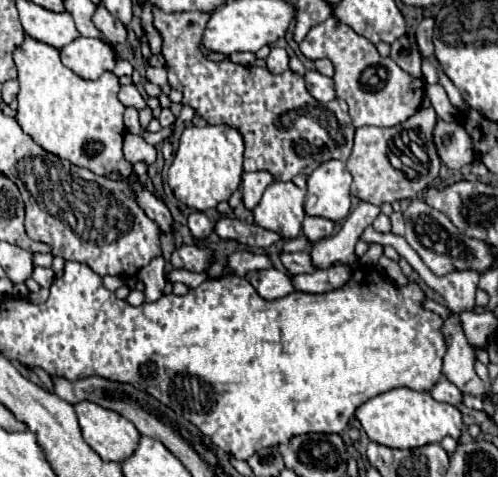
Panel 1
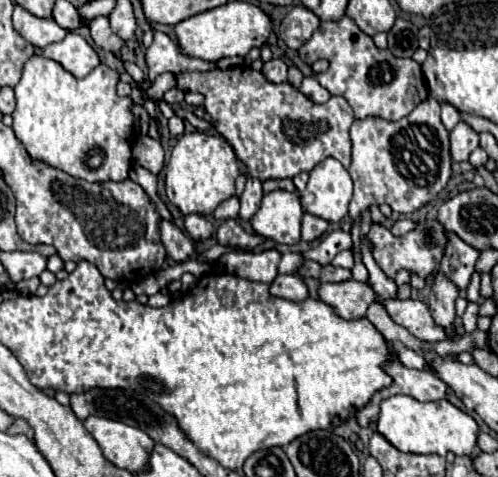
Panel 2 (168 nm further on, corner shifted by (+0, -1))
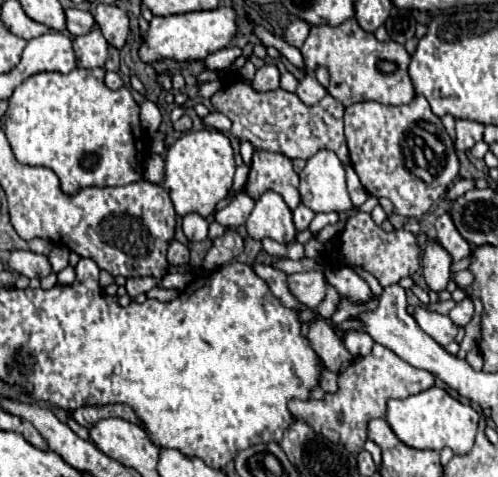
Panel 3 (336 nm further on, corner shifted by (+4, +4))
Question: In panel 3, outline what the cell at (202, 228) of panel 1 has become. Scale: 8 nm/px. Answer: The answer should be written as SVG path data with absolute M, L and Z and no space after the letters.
M189 213L183 217L183 231L189 241L203 241L207 237L207 229L209 229L209 223L205 217L197 213Z

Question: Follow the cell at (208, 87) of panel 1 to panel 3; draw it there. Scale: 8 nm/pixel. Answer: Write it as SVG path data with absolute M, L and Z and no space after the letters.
M235 77L231 81L225 81L209 101L215 111L231 119L231 135L239 143L249 141L255 151L281 153L289 159L309 159L317 151L329 149L337 153L343 165L349 165L349 149L343 135L345 107L331 95L325 95L317 105L309 107L295 93L289 93L281 87L261 93L243 79Z

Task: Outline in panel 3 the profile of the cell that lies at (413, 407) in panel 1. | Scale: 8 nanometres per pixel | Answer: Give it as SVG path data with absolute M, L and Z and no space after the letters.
M431 387L407 399L389 399L385 421L389 423L397 439L413 449L441 451L443 447L451 447L455 455L469 453L479 429L479 413L473 407L459 403L439 387Z

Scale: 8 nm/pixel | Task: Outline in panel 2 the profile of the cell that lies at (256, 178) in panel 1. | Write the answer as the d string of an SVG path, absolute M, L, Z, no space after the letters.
M249 178L247 186L243 190L243 194L239 196L241 200L241 208L239 208L239 218L241 220L251 220L253 214L259 210L263 198L263 190L261 190L261 180L257 178Z

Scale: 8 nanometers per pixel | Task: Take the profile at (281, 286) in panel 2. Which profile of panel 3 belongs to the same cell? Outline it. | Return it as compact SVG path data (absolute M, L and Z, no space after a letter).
M321 271L287 275L287 285L293 297L309 309L317 309L325 297L325 277Z

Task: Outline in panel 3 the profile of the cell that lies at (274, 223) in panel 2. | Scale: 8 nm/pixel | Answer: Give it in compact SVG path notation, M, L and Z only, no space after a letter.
M265 191L247 219L247 233L253 239L271 237L279 243L293 243L297 229L293 225L291 209L285 205L283 197L273 191Z

